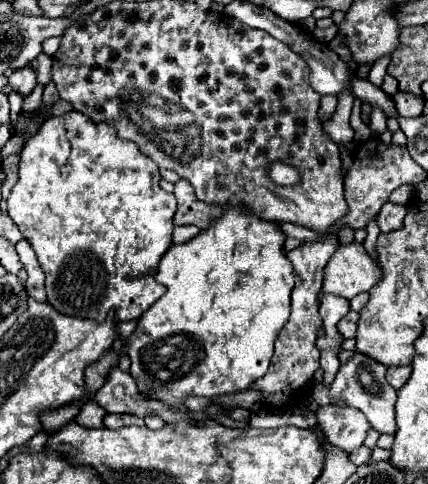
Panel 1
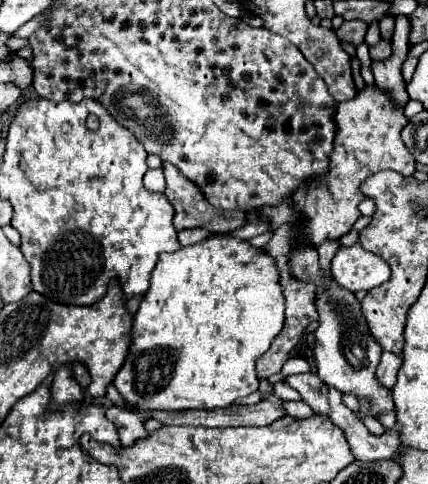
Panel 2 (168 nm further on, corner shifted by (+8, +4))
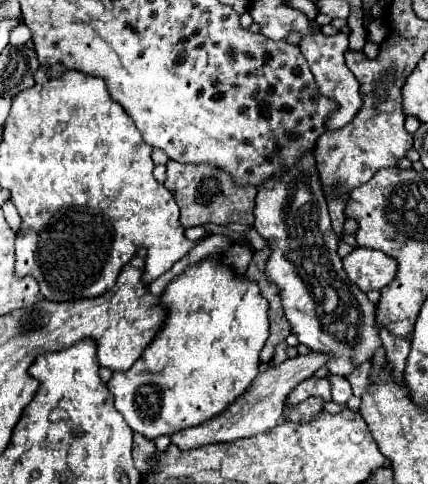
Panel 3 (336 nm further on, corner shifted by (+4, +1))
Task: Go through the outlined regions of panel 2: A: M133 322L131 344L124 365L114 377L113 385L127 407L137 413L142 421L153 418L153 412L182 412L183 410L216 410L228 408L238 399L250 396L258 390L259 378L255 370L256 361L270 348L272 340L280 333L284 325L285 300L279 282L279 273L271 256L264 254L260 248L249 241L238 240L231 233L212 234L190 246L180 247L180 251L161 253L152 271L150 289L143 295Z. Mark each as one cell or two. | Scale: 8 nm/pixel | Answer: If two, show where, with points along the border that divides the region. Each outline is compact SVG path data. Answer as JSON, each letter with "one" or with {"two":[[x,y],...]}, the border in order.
{"A":"one"}

